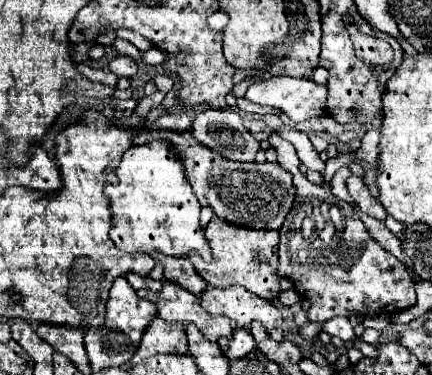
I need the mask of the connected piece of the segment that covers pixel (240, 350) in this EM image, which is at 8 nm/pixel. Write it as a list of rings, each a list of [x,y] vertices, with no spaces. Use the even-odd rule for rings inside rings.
[[[235,329],[233,337],[221,337],[221,341],[217,341],[223,349],[223,353],[229,359],[239,359],[245,357],[247,353],[251,353],[255,349],[255,339],[251,337],[251,333],[247,329]]]

